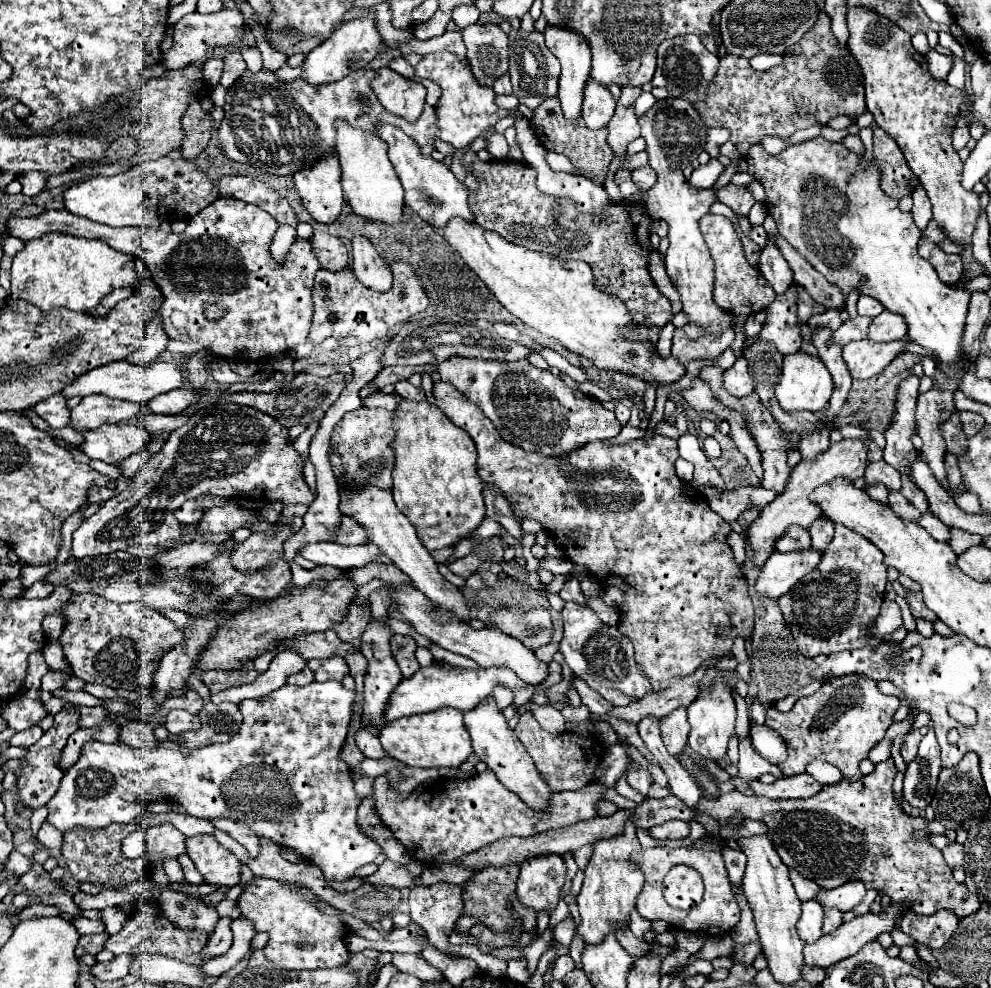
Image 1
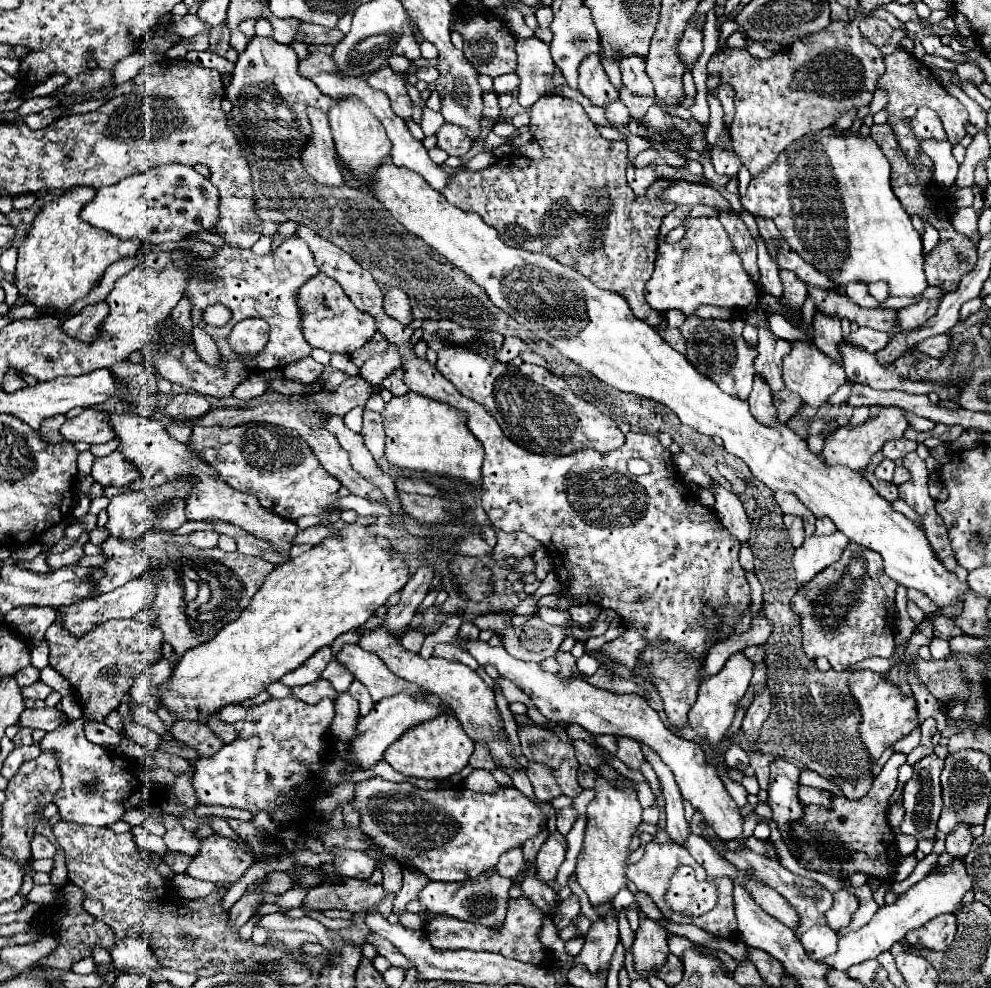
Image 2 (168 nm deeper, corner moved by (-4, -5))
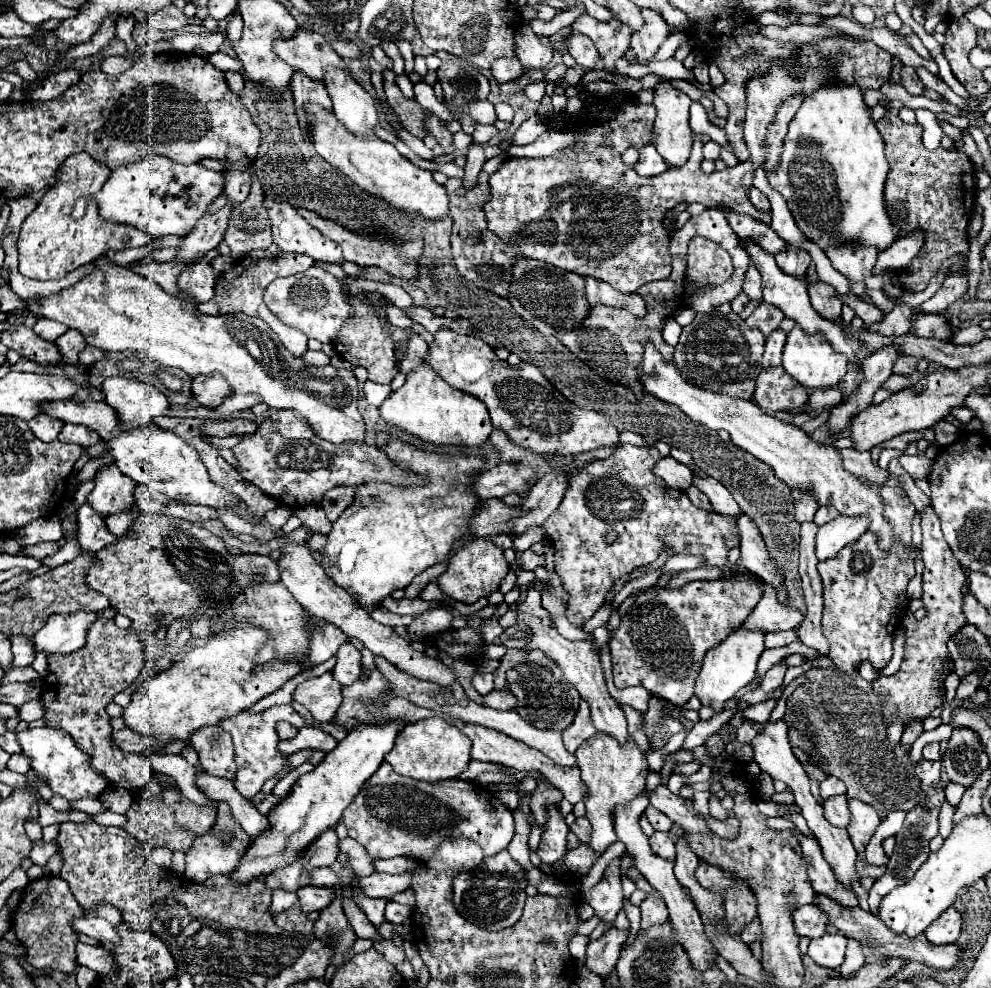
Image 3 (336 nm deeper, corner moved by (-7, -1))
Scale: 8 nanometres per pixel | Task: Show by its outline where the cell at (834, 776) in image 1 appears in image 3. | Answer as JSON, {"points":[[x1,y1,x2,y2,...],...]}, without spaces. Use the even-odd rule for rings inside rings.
{"points":[[777,662,777,664,765,674,765,678,763,678,763,682,761,682,761,690,763,690,765,694,775,692,775,690,783,684,785,672,787,672,787,666,783,666,781,662]]}

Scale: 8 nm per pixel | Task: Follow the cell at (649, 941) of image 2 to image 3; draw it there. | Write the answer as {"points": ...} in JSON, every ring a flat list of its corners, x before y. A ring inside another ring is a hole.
{"points":[[653,892,649,894,643,902,641,902,641,932,649,930,651,926,655,924,665,924,669,920,669,914,667,914,667,906,663,904,663,898,661,894]]}

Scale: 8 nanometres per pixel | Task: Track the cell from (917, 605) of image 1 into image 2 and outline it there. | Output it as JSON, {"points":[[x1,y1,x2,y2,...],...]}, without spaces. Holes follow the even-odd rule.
{"points":[[936,616,930,618,934,624,934,636,942,638,942,640,950,640,954,636,962,636,964,632,960,632,960,628,956,628,956,624,952,624,950,616]]}

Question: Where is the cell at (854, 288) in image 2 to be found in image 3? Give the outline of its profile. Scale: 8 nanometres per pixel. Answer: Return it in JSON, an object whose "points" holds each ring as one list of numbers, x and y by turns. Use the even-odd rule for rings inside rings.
{"points":[[831,248,827,252,835,270,853,282,865,282,875,268,875,248]]}

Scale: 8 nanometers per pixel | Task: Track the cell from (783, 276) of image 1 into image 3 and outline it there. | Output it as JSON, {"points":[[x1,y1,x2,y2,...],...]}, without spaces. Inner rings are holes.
{"points":[[751,188,751,190,749,190,749,200,751,200,751,204,753,204,759,212,765,212,765,214,771,212,771,204,769,204,767,196,765,196,763,192,759,192,757,188]]}

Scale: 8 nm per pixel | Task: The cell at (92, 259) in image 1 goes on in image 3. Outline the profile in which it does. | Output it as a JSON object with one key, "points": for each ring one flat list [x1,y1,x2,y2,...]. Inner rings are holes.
{"points":[[87,152,67,158,59,170,57,184,47,188,37,208,25,218,19,238,19,272,33,280,61,280,75,268,95,262,109,250,145,246,149,236,125,224,111,224,97,214,95,194,107,182,111,170,95,162]]}

